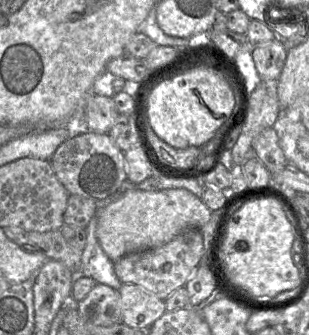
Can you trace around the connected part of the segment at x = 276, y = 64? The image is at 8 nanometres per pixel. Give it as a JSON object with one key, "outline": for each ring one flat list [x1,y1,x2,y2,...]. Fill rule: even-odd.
{"outline":[[280,39,261,42,252,47,252,57,260,80,276,82,284,67,287,50]]}

